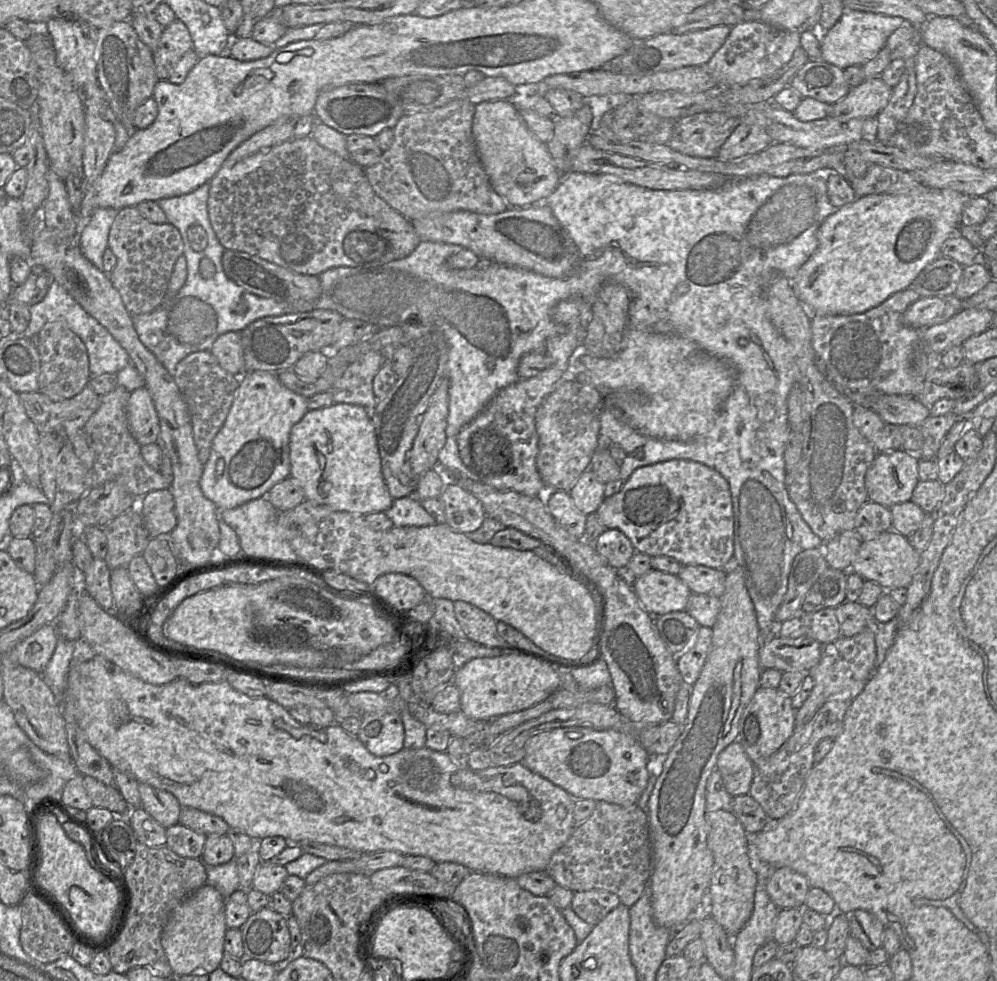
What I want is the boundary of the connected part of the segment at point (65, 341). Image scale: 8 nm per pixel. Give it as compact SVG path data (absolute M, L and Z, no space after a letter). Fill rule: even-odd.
M64 321L47 322L38 333L40 354L39 391L54 401L69 399L78 394L90 379L89 358L83 341Z

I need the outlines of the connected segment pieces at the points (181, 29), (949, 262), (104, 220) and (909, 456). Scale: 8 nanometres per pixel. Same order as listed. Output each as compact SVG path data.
M176 18L164 27L159 45L152 51L157 78L167 79L182 56L192 48L189 30L181 20Z
M940 256L928 264L911 283L909 288L917 292L920 298L954 295L964 267L957 261Z
M96 208L88 221L80 223L80 250L101 271L104 271L103 254L108 248L109 231L117 213L113 208Z
M903 449L877 453L865 475L868 500L887 508L911 501L914 489L919 482L920 460L917 455Z

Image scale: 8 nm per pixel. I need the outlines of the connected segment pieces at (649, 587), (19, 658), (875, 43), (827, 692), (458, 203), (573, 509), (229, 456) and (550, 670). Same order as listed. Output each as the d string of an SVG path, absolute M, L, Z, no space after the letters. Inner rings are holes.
M651 569L633 584L641 605L651 616L686 611L691 591L677 575Z
M54 624L39 628L7 654L12 662L43 674L54 655L59 636Z
M845 9L837 23L821 33L822 61L842 70L852 66L863 66L877 56L890 35L904 22L906 21L901 17Z
M873 625L853 637L839 637L837 640L823 644L820 661L810 671L813 689L802 707L796 711L795 727L810 722L821 706L833 698L846 701L855 699L864 689L876 669L875 628Z
M456 99L442 107L438 107L432 111L419 112L413 115L403 115L397 122L393 131L393 141L390 148L383 152L380 160L371 166L364 168L374 192L386 201L393 209L404 215L409 220L420 219L429 216L436 216L453 211L465 210L479 214L499 214L509 209L509 204L493 189L489 177L486 174L479 156L477 154L474 138L472 135L472 123L475 113L475 105L467 99Z
M557 489L553 492L547 502L547 508L571 535L578 539L583 538L587 515L575 506L569 491Z
M245 371L240 377L233 402L213 439L200 478L203 494L218 510L262 497L273 485L290 476L290 431L307 412L307 403L308 398L285 387L277 373Z
M520 654L460 662L452 682L460 691L460 711L468 718L480 721L491 721L501 715L531 708L561 688L556 668Z

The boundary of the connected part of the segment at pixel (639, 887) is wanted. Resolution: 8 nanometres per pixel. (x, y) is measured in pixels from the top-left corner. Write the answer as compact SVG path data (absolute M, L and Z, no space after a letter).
M597 802L591 816L576 827L567 842L551 857L545 871L558 886L582 892L604 890L617 895L621 904L630 908L644 892L651 875L651 844L648 816L637 804L623 807Z

